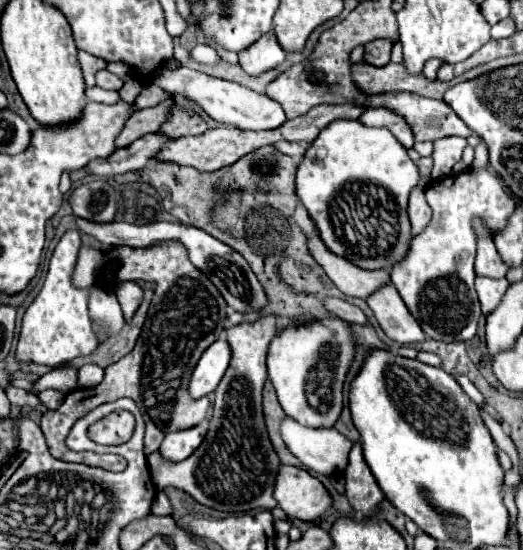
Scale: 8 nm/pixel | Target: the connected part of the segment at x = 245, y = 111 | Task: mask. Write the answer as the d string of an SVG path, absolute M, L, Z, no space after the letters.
M183 66L177 70L163 68L163 72L155 74L153 82L155 82L155 86L159 86L163 92L167 92L171 96L185 96L187 100L195 102L213 120L223 122L223 124L231 124L241 130L271 130L271 128L281 126L287 120L283 108L275 100L271 100L269 96L257 94L255 90L241 86L237 82L213 78L213 76L207 76L207 74L191 70L191 68L183 68Z

